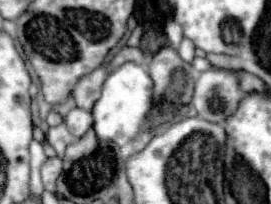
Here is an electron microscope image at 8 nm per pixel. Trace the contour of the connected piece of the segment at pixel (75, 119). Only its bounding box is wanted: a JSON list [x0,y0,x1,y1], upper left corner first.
[65,108,93,138]

